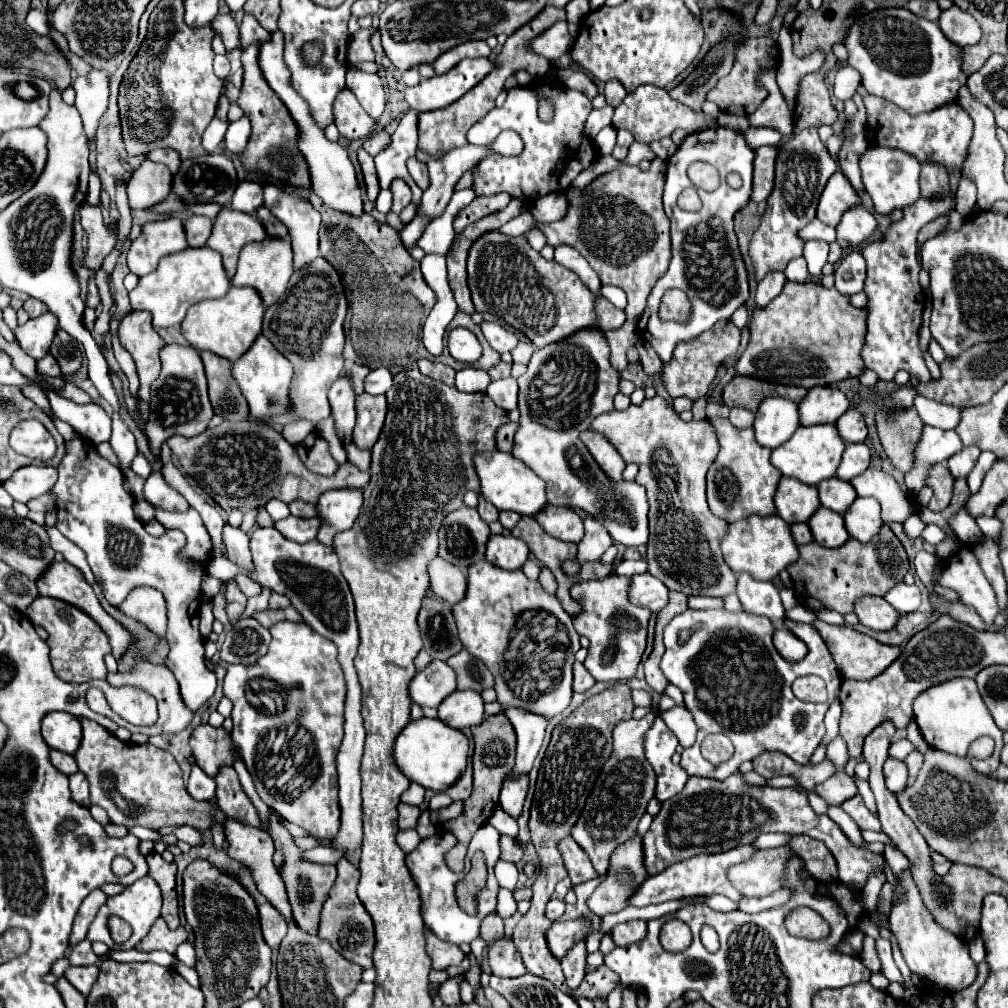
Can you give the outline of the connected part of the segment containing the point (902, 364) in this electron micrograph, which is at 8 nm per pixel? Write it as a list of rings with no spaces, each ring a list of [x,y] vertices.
[[[961,170],[949,176],[949,192],[941,196],[941,200],[917,200],[909,208],[903,208],[903,218],[899,222],[891,222],[881,240],[869,242],[863,250],[867,260],[867,278],[865,278],[865,294],[867,294],[867,336],[861,348],[861,358],[865,368],[873,370],[879,380],[893,382],[899,370],[917,376],[919,382],[929,382],[931,374],[925,366],[921,348],[919,348],[919,326],[921,314],[925,306],[925,294],[919,286],[921,266],[917,262],[917,232],[941,214],[949,214],[955,210],[955,194],[961,180]]]

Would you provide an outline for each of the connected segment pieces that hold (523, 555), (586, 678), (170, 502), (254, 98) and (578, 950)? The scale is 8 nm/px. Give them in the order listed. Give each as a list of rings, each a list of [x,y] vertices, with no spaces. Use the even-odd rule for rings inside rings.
[[[489,536],[487,542],[487,562],[493,566],[499,566],[503,570],[519,570],[527,558],[529,558],[529,548],[525,542],[521,542],[515,536]]]
[[[581,662],[573,664],[573,676],[575,676],[575,680],[573,680],[573,690],[575,692],[585,692],[595,684],[593,676],[589,676],[589,670],[585,670],[585,666]]]
[[[163,464],[157,472],[153,472],[147,478],[143,488],[143,498],[155,508],[165,508],[165,512],[183,512],[189,504],[181,494],[177,494],[173,488],[167,486],[167,482],[163,480],[162,468]]]
[[[253,44],[253,46],[245,48],[241,54],[243,86],[241,86],[237,104],[251,118],[253,132],[251,132],[247,148],[239,154],[239,160],[241,160],[243,168],[249,172],[259,172],[259,174],[277,178],[295,190],[311,190],[309,166],[305,166],[305,158],[301,156],[301,152],[297,148],[297,124],[293,124],[289,110],[281,104],[281,100],[277,100],[277,94],[269,88],[269,84],[261,76],[261,70],[257,64],[257,52],[259,52],[259,46]],[[277,168],[287,170],[289,176],[283,176]]]
[[[577,942],[573,944],[573,948],[559,960],[561,962],[561,968],[563,968],[563,974],[565,974],[565,980],[567,980],[567,986],[571,990],[575,990],[581,980],[585,978],[585,942]]]

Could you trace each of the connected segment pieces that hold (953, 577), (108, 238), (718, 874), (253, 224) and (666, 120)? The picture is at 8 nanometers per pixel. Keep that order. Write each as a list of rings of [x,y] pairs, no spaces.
[[[963,546],[945,562],[941,586],[955,590],[959,595],[958,601],[965,606],[973,606],[973,610],[981,616],[987,626],[993,624],[995,616],[999,614],[997,594],[985,578],[969,546]]]
[[[83,204],[83,208],[79,208],[79,214],[81,214],[81,224],[89,236],[89,250],[85,254],[85,266],[89,270],[99,270],[103,260],[111,254],[111,250],[117,244],[119,224],[103,222],[101,210],[89,204]]]
[[[741,846],[741,848],[733,848],[727,852],[719,852],[719,854],[701,854],[701,856],[693,856],[689,860],[677,862],[669,868],[665,868],[665,872],[659,872],[655,876],[649,876],[641,888],[637,890],[635,896],[631,896],[629,904],[631,906],[649,906],[649,904],[661,904],[667,900],[677,900],[677,898],[693,898],[693,896],[709,896],[709,894],[721,894],[727,896],[731,900],[741,900],[743,896],[729,884],[727,880],[727,868],[747,860],[751,854],[755,852],[755,848],[751,846]]]
[[[223,208],[213,222],[213,232],[207,240],[207,246],[223,256],[223,266],[231,280],[241,248],[251,242],[261,242],[265,236],[267,234],[255,216]]]
[[[641,86],[641,88],[633,90],[631,94],[625,96],[625,100],[615,108],[615,114],[613,114],[615,128],[629,130],[637,142],[645,142],[645,144],[649,144],[653,140],[661,140],[661,136],[671,136],[673,130],[677,130],[677,128],[683,128],[689,134],[693,134],[697,130],[705,130],[709,120],[711,120],[711,116],[707,116],[703,112],[701,114],[693,112],[689,106],[673,100],[667,90],[661,90],[657,86]]]

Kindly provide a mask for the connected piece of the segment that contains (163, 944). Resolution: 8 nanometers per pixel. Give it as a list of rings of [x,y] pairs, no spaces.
[[[157,918],[153,928],[149,930],[149,934],[139,942],[139,950],[143,952],[153,952],[153,950],[167,950],[171,954],[175,954],[177,946],[189,940],[189,932],[181,926],[177,930],[169,930],[167,924]]]

